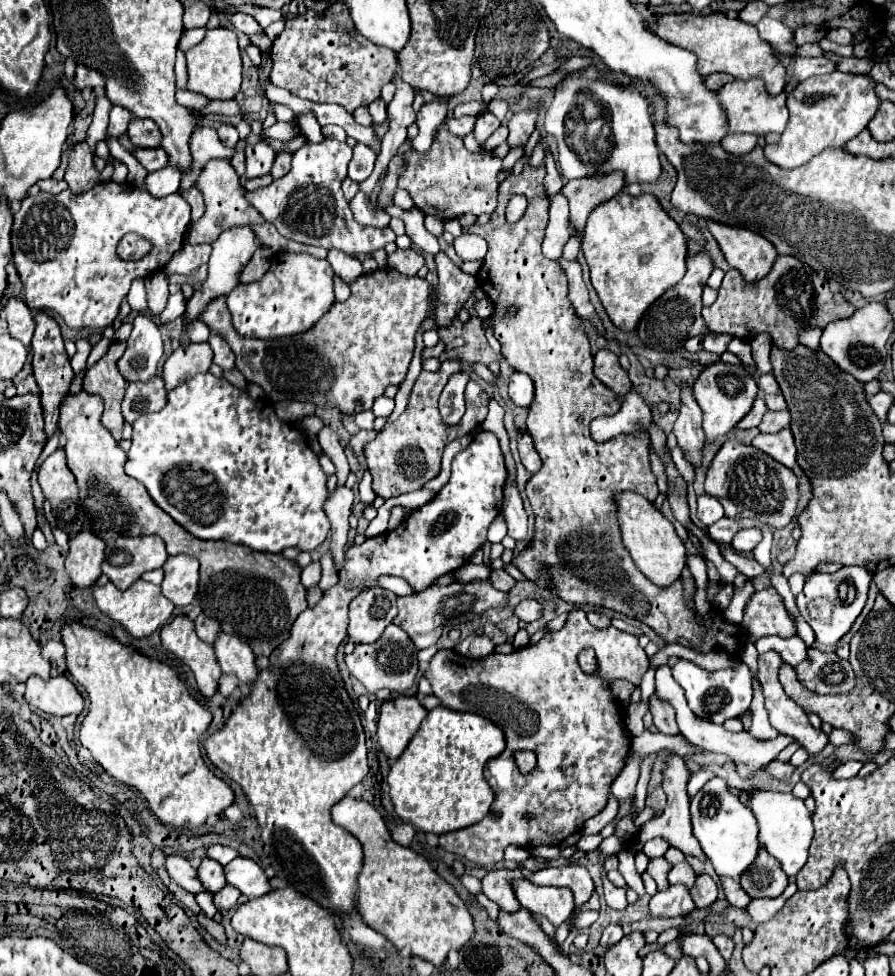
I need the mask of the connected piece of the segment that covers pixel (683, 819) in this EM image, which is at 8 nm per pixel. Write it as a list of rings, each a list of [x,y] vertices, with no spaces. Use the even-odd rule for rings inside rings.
[[[671,756],[671,758],[669,758],[669,766],[665,768],[663,776],[665,776],[665,778],[663,778],[663,790],[665,790],[665,794],[667,794],[665,812],[663,812],[659,818],[649,820],[649,822],[641,828],[639,838],[637,838],[637,844],[643,846],[647,840],[661,836],[661,838],[665,838],[673,848],[685,852],[687,856],[695,856],[695,858],[699,858],[699,860],[705,862],[707,856],[703,856],[703,850],[699,848],[699,842],[695,840],[695,836],[693,836],[693,832],[691,832],[689,794],[687,794],[687,782],[689,782],[689,778],[691,778],[691,772],[689,772],[689,768],[685,766],[685,762],[683,762],[679,756]]]

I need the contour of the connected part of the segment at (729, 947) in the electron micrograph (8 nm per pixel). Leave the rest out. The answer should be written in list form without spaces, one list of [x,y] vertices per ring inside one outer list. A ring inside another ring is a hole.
[[[715,936],[715,938],[713,938],[713,944],[717,946],[717,950],[721,952],[721,956],[723,956],[725,960],[731,958],[731,952],[733,952],[733,940],[731,940],[729,936]]]

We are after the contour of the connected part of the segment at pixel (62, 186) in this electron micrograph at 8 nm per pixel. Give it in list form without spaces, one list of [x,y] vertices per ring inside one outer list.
[[[55,178],[39,180],[37,186],[39,186],[43,192],[51,192],[51,194],[59,194],[59,192],[67,190],[67,182],[65,182],[65,180],[55,180]]]

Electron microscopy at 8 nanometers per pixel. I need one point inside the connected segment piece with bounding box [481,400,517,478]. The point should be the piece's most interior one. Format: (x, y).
(494, 422)

